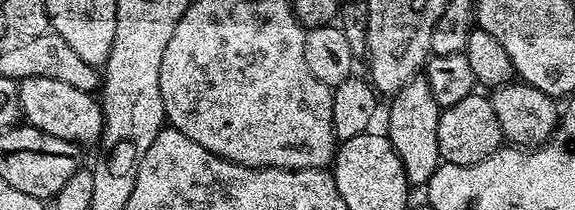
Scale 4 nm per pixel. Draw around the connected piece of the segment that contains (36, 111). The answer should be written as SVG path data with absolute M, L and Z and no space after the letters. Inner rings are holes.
M23 79L17 82L17 98L22 118L39 131L55 135L55 139L75 141L82 147L96 142L103 128L101 106L93 93L84 93L71 83L59 83L59 79Z

